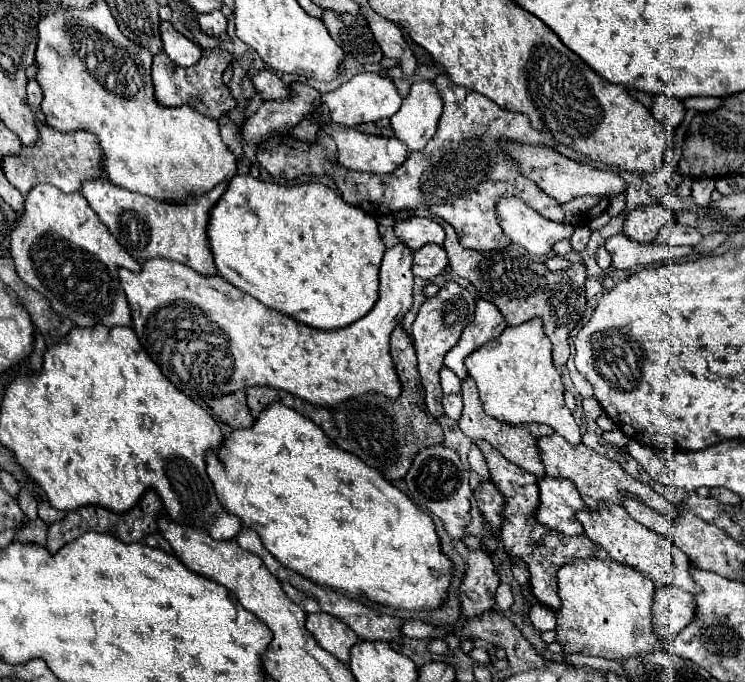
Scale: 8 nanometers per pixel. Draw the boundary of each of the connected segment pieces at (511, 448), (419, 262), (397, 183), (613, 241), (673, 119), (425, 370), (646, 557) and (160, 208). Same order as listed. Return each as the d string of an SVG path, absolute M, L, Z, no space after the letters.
M471 377L463 379L463 383L461 383L461 397L463 397L463 413L461 413L461 419L459 419L459 427L461 427L461 431L467 437L471 437L471 439L485 439L495 449L499 449L503 453L503 457L509 459L511 463L515 463L521 469L537 475L539 479L545 477L545 471L543 471L543 465L541 465L535 441L537 441L537 437L551 435L553 429L549 429L549 427L545 427L541 423L525 423L525 427L509 427L509 423L501 423L499 419L493 419L493 417L485 415L485 411L481 407L481 401L479 401L479 395L477 395L477 387L475 387Z
M427 243L425 247L413 251L413 275L431 281L443 273L447 265L447 253L441 245Z
M447 73L437 75L435 85L443 97L443 115L435 137L431 139L431 149L411 153L407 161L391 175L355 173L341 167L337 161L327 159L325 147L321 143L299 143L295 147L263 147L257 155L259 163L273 175L281 179L295 179L299 175L327 175L337 183L343 201L361 207L367 215L379 219L385 215L395 215L399 211L413 211L417 207L429 209L433 215L445 219L455 227L461 245L467 249L501 249L509 245L509 239L501 233L497 225L497 199L513 195L531 205L549 221L571 223L573 227L589 225L591 219L607 211L609 201L601 197L575 197L561 205L553 197L545 195L531 179L525 179L517 163L505 155L501 149L503 141L529 143L555 149L557 141L549 133L541 133L531 127L529 117L497 107L491 99L475 93L467 87L455 85Z
M619 233L615 237L609 237L605 241L605 249L615 259L617 269L631 269L635 265L655 265L665 263L675 257L691 255L691 247L669 247L669 245L657 245L657 243L637 243L629 239L627 235Z
M655 95L653 97L653 105L651 105L651 111L653 111L653 117L663 123L663 127L671 133L681 121L683 121L683 115L685 115L685 107L679 99L673 99L669 95Z
M447 281L439 293L435 297L427 297L425 303L419 309L419 315L413 323L413 341L415 341L415 349L417 349L417 361L419 361L419 375L421 375L421 383L425 389L425 405L427 411L439 419L443 417L443 407L441 407L441 385L439 385L439 369L443 367L443 357L447 355L447 351L459 341L461 331L473 321L475 315L475 299L473 295L461 287L455 281Z
M601 501L597 511L577 511L577 521L583 525L585 535L599 547L603 547L613 561L627 563L635 567L637 571L645 573L653 583L659 585L677 585L689 593L699 593L701 589L693 583L689 577L689 557L671 541L657 535L655 531L649 531L641 523L629 517L629 513L615 503Z
M97 177L81 183L81 195L99 215L99 219L105 223L105 227L117 239L117 243L139 263L151 257L163 257L179 261L201 275L215 275L217 269L213 263L213 255L209 251L205 231L207 231L209 211L223 195L227 185L229 181L223 181L211 191L203 195L189 195L183 201L157 201L153 197L115 187L105 177Z

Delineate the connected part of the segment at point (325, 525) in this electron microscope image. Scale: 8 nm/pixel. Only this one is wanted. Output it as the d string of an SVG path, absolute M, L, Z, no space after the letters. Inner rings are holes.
M271 403L255 419L253 427L233 429L233 433L219 445L219 449L207 451L207 461L205 463L207 463L207 475L213 481L217 499L225 507L225 511L231 513L231 515L237 515L243 527L253 527L257 531L257 535L261 537L261 543L265 545L265 549L279 563L283 563L287 569L293 569L293 571L301 573L303 577L311 579L317 585L343 589L343 591L349 591L351 595L367 595L371 601L385 603L385 605L399 607L399 609L409 609L409 611L411 609L433 609L433 607L439 607L443 603L445 591L447 591L449 579L451 579L451 561L439 549L439 537L435 533L435 525L433 525L431 517L427 513L419 511L413 505L413 501L405 493L401 493L395 485L391 485L387 479L383 479L379 471L367 467L353 453L347 453L347 451L339 449L321 431L321 427L317 427L311 419L305 419L301 413L285 407L283 403Z

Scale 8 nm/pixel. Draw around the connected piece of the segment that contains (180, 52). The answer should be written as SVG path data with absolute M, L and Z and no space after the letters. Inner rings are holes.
M163 21L159 31L161 31L161 41L163 41L163 51L169 55L169 59L173 63L177 63L181 67L189 67L199 61L201 47L191 43L179 31L175 31L169 21Z

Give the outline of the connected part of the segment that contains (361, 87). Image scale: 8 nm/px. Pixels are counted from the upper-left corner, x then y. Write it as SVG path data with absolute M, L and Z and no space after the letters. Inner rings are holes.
M359 73L347 83L343 83L339 89L331 93L321 93L321 103L329 107L331 121L345 127L355 127L365 121L379 121L383 117L393 117L399 111L401 101L403 97L399 95L395 83L379 73Z

